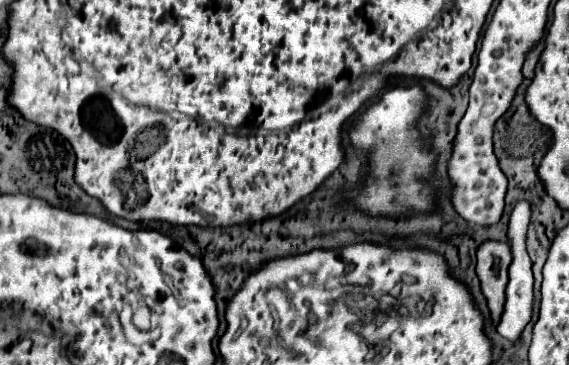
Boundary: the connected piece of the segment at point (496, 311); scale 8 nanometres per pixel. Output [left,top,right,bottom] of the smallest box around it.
[476,242,512,324]

